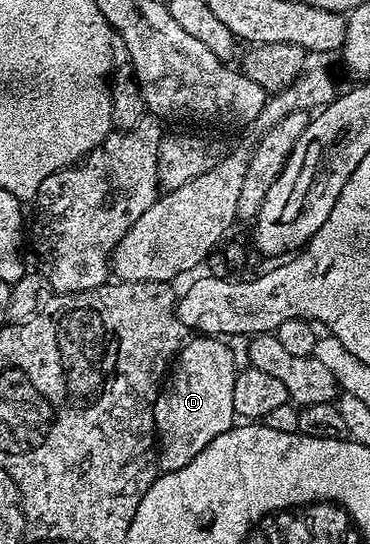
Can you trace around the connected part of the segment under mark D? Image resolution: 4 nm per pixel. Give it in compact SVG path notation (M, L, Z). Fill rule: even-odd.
M195 335L179 350L155 404L155 435L159 473L193 463L217 435L236 424L233 383L237 364L229 346L215 335Z

